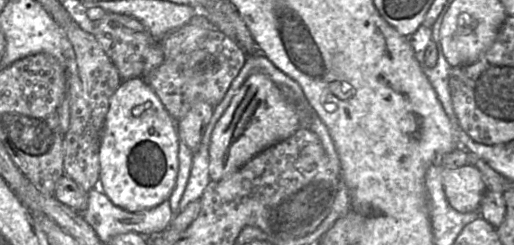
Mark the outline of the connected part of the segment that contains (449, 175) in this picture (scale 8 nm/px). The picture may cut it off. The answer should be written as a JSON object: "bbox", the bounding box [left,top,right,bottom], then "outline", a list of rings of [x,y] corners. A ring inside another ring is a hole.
{"bbox":[442,166,487,213],"outline":[[[475,166],[443,167],[442,183],[446,199],[456,211],[469,213],[480,210],[487,190],[481,172]]]}

